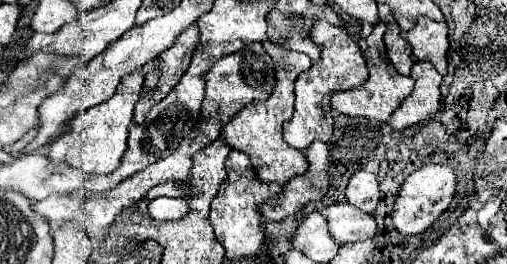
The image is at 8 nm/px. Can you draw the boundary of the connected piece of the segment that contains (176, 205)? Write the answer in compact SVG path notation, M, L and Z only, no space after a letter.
M156 198L150 202L150 216L158 222L180 220L188 214L190 204L180 198Z

